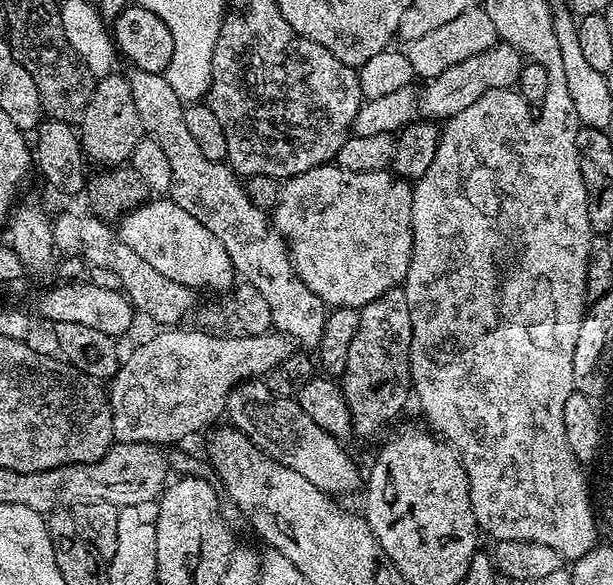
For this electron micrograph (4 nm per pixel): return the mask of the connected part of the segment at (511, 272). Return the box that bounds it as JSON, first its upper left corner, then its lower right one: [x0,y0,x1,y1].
[402,68,597,562]

